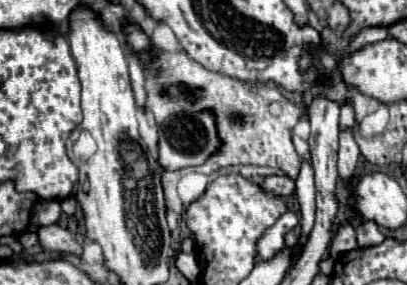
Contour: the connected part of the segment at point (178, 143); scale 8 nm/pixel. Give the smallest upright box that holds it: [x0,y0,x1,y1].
[159,111,221,171]

